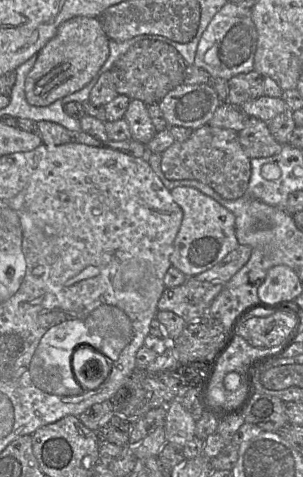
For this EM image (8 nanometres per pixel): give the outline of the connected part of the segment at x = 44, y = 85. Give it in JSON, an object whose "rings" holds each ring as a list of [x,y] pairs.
{"rings":[[[75,16],[65,20],[59,26],[55,36],[38,52],[36,63],[26,77],[27,102],[33,106],[48,106],[85,87],[106,61],[109,55],[109,40],[97,17]]]}

